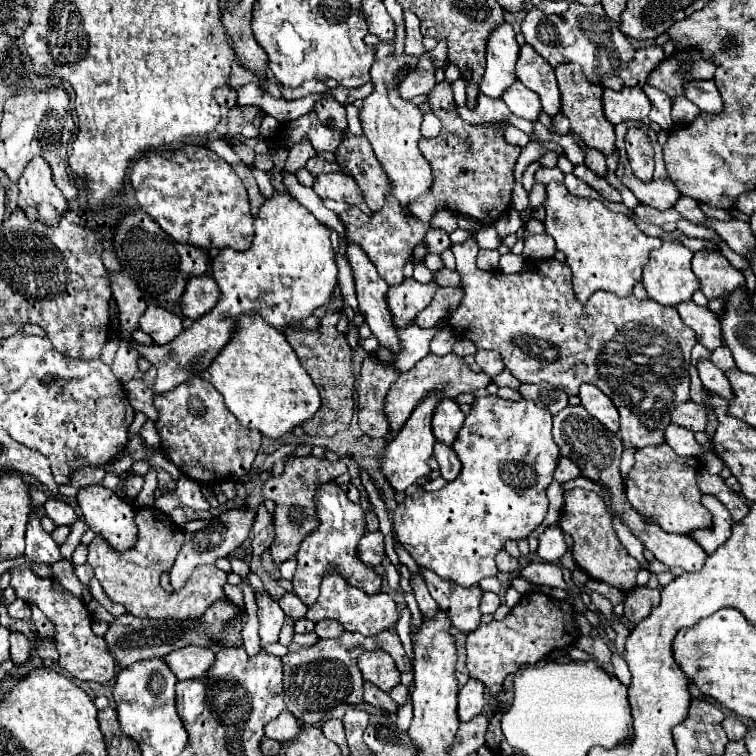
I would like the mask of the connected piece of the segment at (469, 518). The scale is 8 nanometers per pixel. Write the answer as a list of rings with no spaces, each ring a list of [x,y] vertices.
[[[484,396],[484,398],[476,398],[474,404],[470,406],[470,414],[464,418],[464,424],[452,444],[454,452],[458,454],[460,462],[462,462],[462,472],[458,474],[458,478],[454,482],[448,482],[442,490],[432,492],[432,496],[428,496],[428,492],[416,492],[404,498],[404,502],[400,502],[392,514],[392,526],[394,532],[398,536],[398,542],[412,554],[412,558],[416,560],[416,564],[422,568],[428,568],[432,572],[436,572],[440,578],[456,582],[460,586],[474,586],[478,584],[482,578],[486,576],[496,576],[499,573],[496,568],[496,554],[504,548],[504,542],[510,538],[526,538],[530,536],[532,530],[536,530],[536,526],[542,524],[546,510],[548,510],[548,498],[546,498],[546,488],[552,482],[552,474],[556,470],[556,460],[560,458],[558,454],[558,446],[552,440],[552,414],[546,408],[538,408],[536,404],[532,404],[532,400],[518,400],[518,402],[510,402],[510,400],[502,400],[498,396]]]

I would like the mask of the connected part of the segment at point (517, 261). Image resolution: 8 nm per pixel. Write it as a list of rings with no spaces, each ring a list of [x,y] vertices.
[[[508,252],[500,258],[500,270],[506,272],[506,274],[516,274],[516,272],[522,270],[522,266],[524,266],[524,258],[516,256],[512,252]]]

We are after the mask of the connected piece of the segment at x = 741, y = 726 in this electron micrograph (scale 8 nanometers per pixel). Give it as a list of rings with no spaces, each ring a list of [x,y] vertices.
[[[728,714],[728,718],[724,720],[722,726],[724,726],[726,734],[728,734],[728,740],[742,740],[746,736],[746,732],[748,732],[746,724],[734,714]]]

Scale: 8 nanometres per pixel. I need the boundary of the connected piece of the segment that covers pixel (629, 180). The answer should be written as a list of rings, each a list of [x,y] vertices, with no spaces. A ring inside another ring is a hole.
[[[622,122],[622,124],[616,124],[616,146],[620,150],[620,162],[618,162],[618,168],[616,168],[618,180],[628,190],[632,190],[632,194],[642,204],[652,206],[656,210],[668,210],[668,208],[672,208],[676,204],[676,200],[678,200],[676,198],[676,188],[674,188],[672,180],[666,174],[666,166],[664,166],[664,158],[662,158],[662,148],[656,142],[656,132],[650,130],[648,126],[644,126],[642,122]],[[630,126],[638,126],[638,128],[646,130],[646,134],[652,140],[656,170],[654,170],[654,178],[650,182],[642,182],[642,180],[638,180],[632,174],[632,168],[630,168],[630,162],[628,162],[628,156],[626,156],[626,150],[624,150],[624,136],[626,136],[626,130]]]

